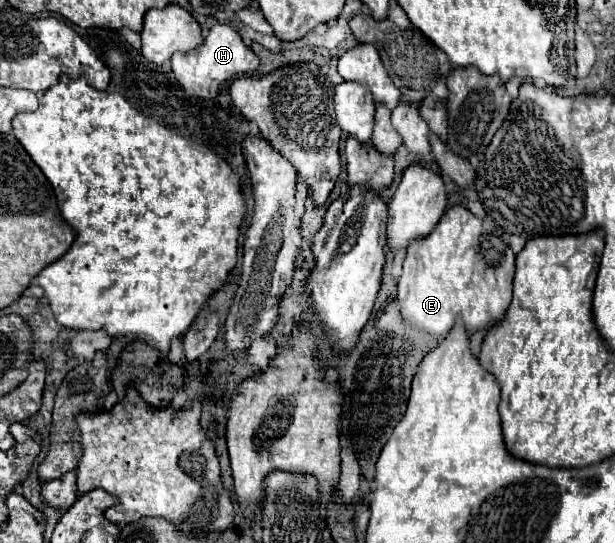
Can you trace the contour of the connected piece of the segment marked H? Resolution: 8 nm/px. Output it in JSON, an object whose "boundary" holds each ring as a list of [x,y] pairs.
{"boundary":[[[228,24],[212,26],[206,40],[192,52],[184,54],[176,52],[172,56],[172,72],[176,80],[186,90],[186,94],[198,98],[216,98],[218,88],[224,80],[230,80],[234,76],[250,76],[256,70],[258,70],[258,56],[248,46],[244,46],[240,34]]]}

